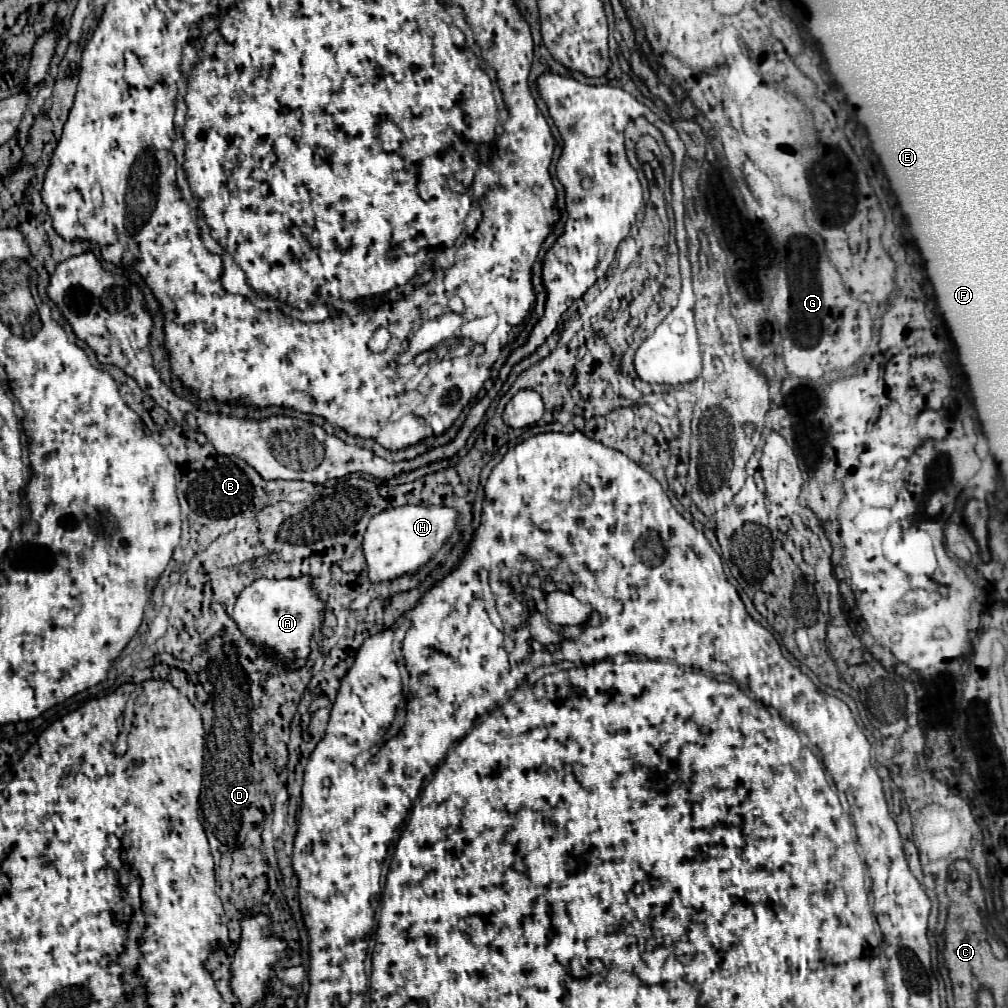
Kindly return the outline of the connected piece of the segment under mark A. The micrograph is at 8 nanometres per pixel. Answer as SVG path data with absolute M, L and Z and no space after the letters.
M311 577L299 579L257 579L251 583L237 599L233 619L245 637L253 643L269 647L277 657L285 659L289 669L303 667L307 655L311 653L309 643L315 633L323 625L323 601L313 593Z

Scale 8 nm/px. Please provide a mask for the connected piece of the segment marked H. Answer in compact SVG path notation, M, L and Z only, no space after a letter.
M403 505L381 511L369 521L363 537L363 555L367 561L369 581L381 583L417 573L447 543L455 527L457 511L447 505Z

